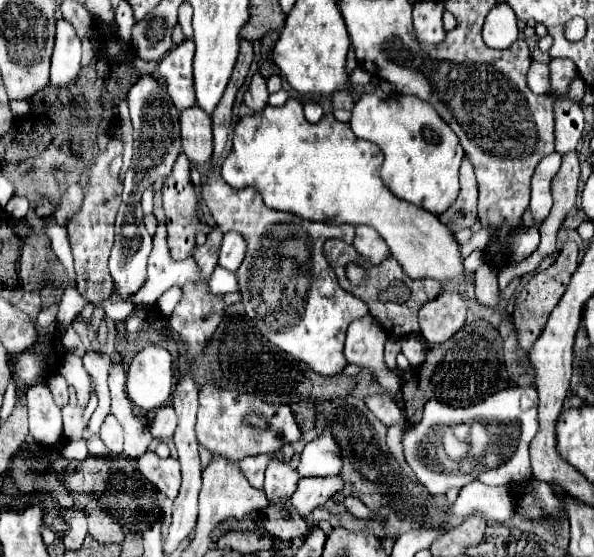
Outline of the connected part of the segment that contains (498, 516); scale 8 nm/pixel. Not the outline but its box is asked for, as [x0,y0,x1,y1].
[451,481,515,523]

